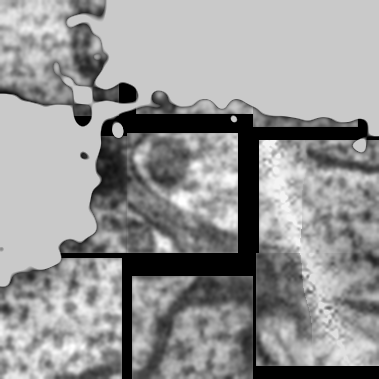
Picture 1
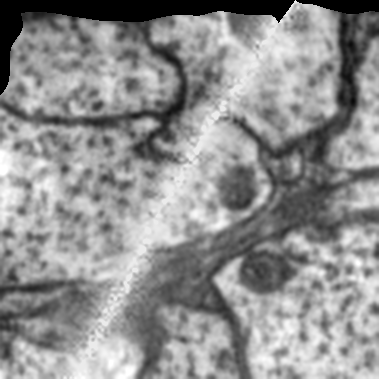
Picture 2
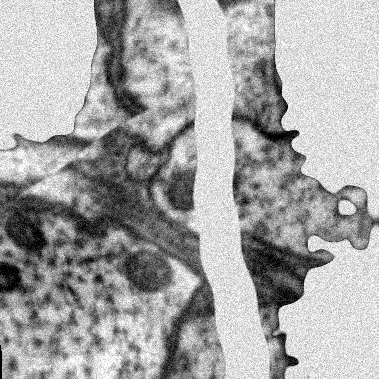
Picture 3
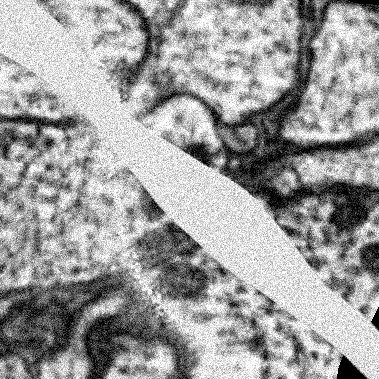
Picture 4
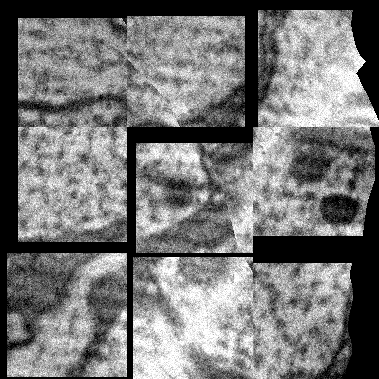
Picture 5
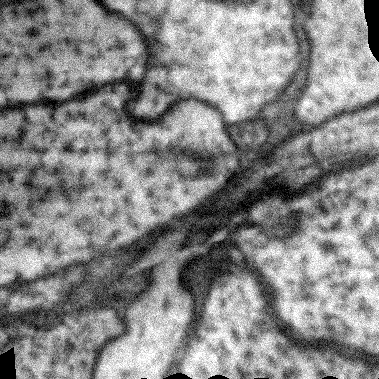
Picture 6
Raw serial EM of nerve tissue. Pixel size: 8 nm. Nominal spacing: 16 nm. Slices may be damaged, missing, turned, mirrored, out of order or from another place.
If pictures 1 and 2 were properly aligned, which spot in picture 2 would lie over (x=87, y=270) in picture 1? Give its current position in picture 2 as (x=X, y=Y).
(x=312, y=308)

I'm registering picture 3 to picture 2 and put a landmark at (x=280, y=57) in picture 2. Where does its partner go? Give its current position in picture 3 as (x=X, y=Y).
(x=180, y=38)

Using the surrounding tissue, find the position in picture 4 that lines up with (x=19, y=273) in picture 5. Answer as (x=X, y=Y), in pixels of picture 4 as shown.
(x=20, y=315)

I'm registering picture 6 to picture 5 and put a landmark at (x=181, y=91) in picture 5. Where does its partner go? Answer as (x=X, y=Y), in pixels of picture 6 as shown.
(x=234, y=90)

